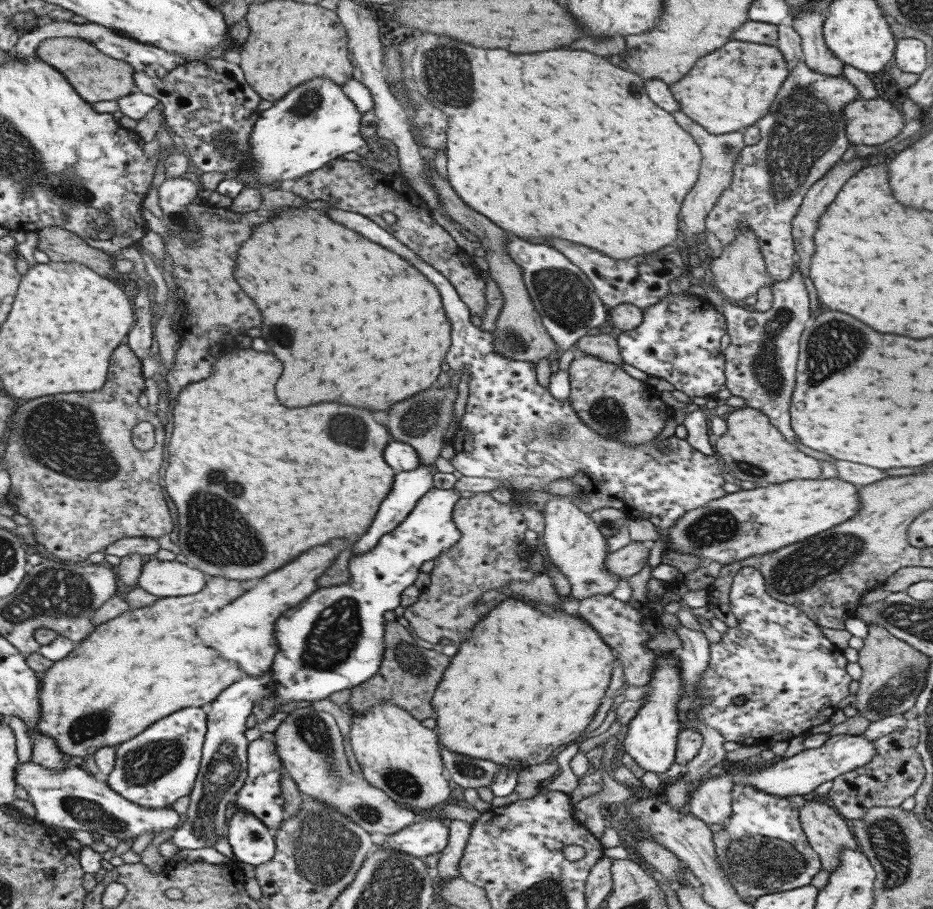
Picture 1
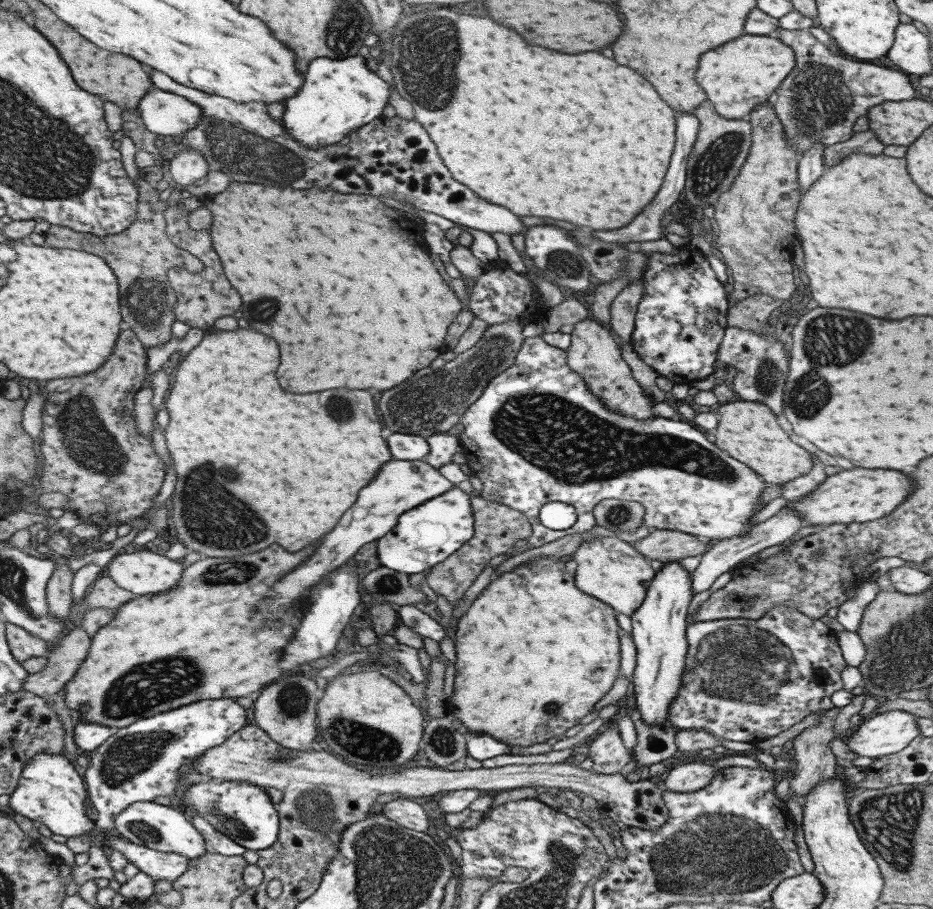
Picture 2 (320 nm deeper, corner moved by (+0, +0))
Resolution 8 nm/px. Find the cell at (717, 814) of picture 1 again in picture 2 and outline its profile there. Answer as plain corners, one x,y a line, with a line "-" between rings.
689,762
675,766
667,772
667,778
660,785
669,792
695,792
712,780
716,770
701,762

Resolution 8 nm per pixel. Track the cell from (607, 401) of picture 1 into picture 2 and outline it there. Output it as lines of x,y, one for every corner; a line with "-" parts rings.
586,317
573,325
570,346
566,351
566,364
573,372
583,377
586,387
601,399
612,411
623,413
635,420
649,420
654,415
651,406
655,402
647,396
633,378
629,365
623,362
615,336
601,323

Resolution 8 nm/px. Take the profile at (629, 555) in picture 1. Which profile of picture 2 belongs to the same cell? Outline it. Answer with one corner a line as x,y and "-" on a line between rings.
652,529
650,534
635,541
633,546
643,558
665,563
702,555
708,549
707,544
708,539
705,538
674,530

